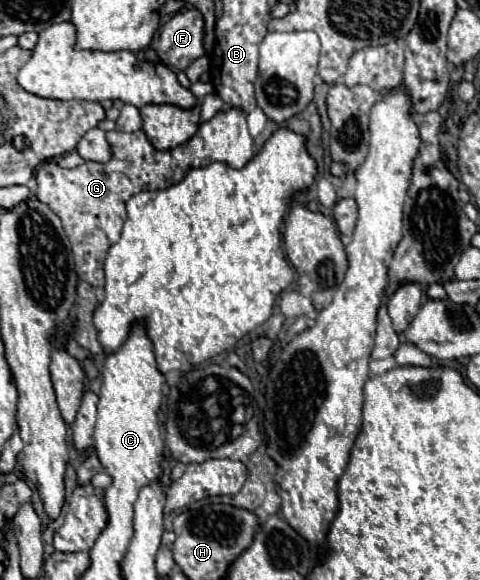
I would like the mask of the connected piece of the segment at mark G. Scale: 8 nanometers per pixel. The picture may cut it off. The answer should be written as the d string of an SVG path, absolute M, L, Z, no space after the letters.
M240 107L222 109L210 121L200 123L192 139L168 151L154 149L144 131L108 131L106 141L112 149L112 159L106 163L84 161L74 169L62 169L54 161L46 161L36 169L36 197L62 219L66 237L72 245L76 273L94 287L104 287L102 265L108 249L122 233L122 203L140 191L158 191L178 183L192 167L204 167L212 161L220 161L238 169L254 157L252 137Z

